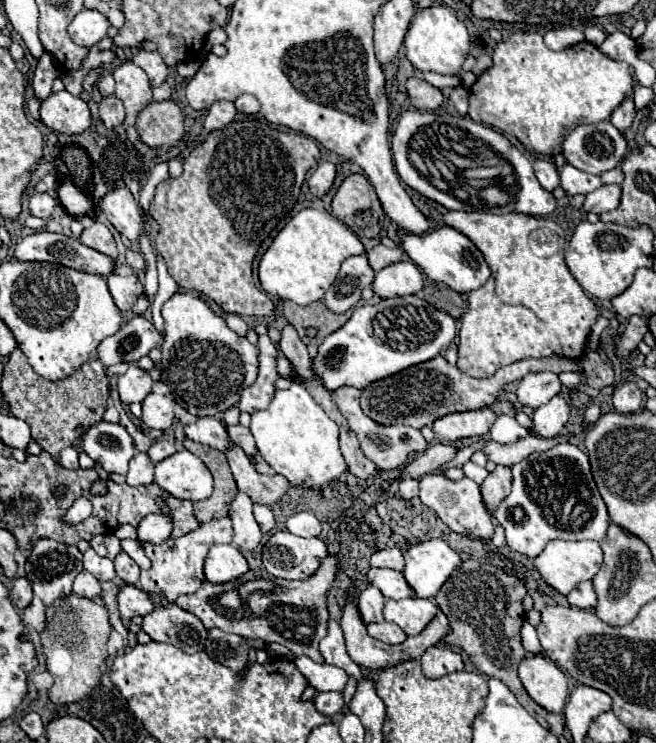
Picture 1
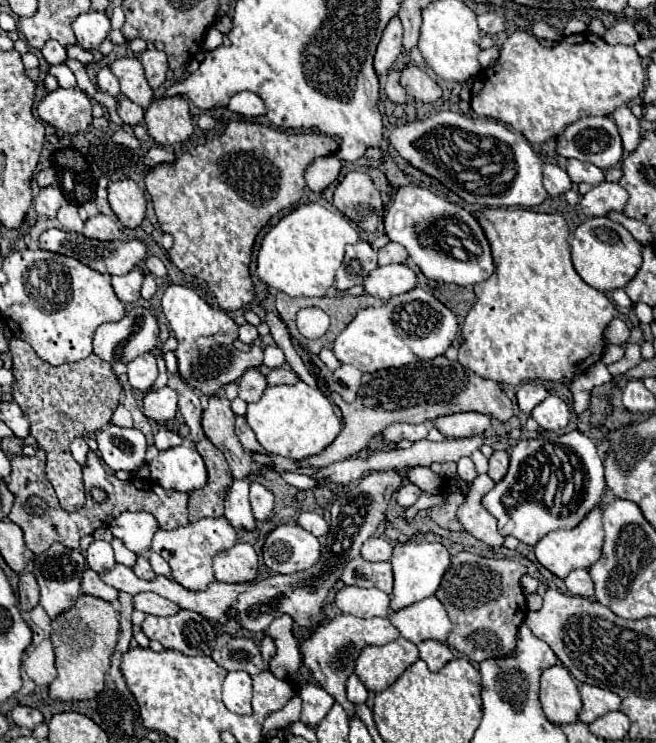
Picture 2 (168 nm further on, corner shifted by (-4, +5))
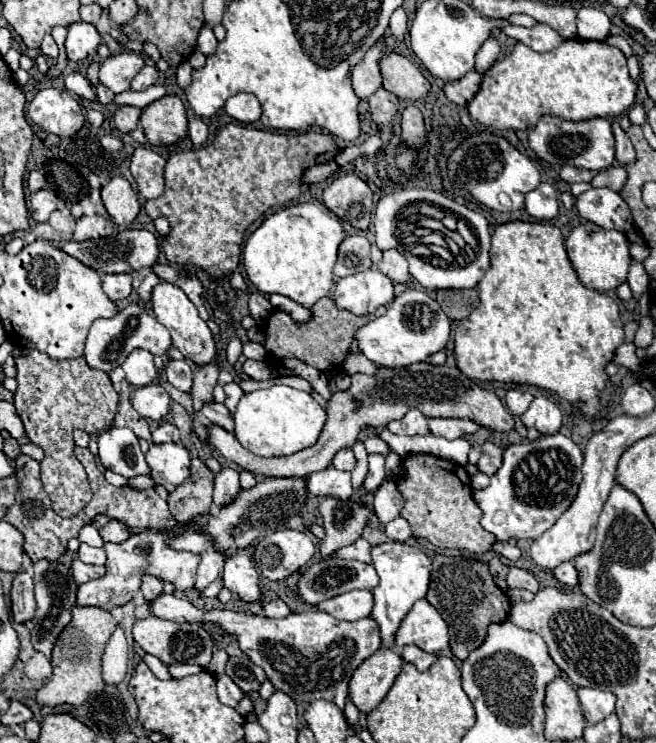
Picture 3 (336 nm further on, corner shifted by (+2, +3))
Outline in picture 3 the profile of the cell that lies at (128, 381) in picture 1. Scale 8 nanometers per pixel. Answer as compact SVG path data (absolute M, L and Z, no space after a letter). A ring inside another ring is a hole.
M136 349L128 355L128 359L124 361L122 369L126 371L126 379L136 385L136 387L144 387L144 385L150 385L158 373L156 373L156 367L154 367L154 357L150 351L146 349Z

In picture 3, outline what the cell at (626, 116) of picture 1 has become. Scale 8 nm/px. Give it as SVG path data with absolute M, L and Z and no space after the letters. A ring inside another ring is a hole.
M612 121L612 131L614 131L614 137L616 137L616 161L620 165L634 163L636 161L636 151L632 147L628 135L622 131L622 127L620 127L618 121Z

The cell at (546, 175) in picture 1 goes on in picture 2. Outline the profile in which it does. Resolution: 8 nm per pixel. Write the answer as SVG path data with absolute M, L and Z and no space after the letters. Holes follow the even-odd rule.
M546 163L544 165L544 187L550 197L556 197L556 195L562 195L564 191L568 191L572 187L572 181L562 167Z

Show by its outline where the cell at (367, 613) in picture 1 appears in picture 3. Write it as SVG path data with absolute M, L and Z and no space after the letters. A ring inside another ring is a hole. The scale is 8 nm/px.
M348 591L348 593L342 593L338 597L332 597L320 603L318 609L342 621L358 621L370 615L372 593L370 591Z

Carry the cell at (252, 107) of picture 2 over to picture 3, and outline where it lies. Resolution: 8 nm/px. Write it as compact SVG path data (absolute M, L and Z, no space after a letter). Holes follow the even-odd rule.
M236 93L232 95L226 105L226 113L242 123L254 123L260 119L260 103L252 93Z

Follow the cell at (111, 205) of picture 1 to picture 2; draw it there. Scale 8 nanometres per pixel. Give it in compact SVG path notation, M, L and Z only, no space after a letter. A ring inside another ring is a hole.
M132 181L110 182L108 185L108 201L116 217L126 229L136 229L146 214L146 197L144 191Z

